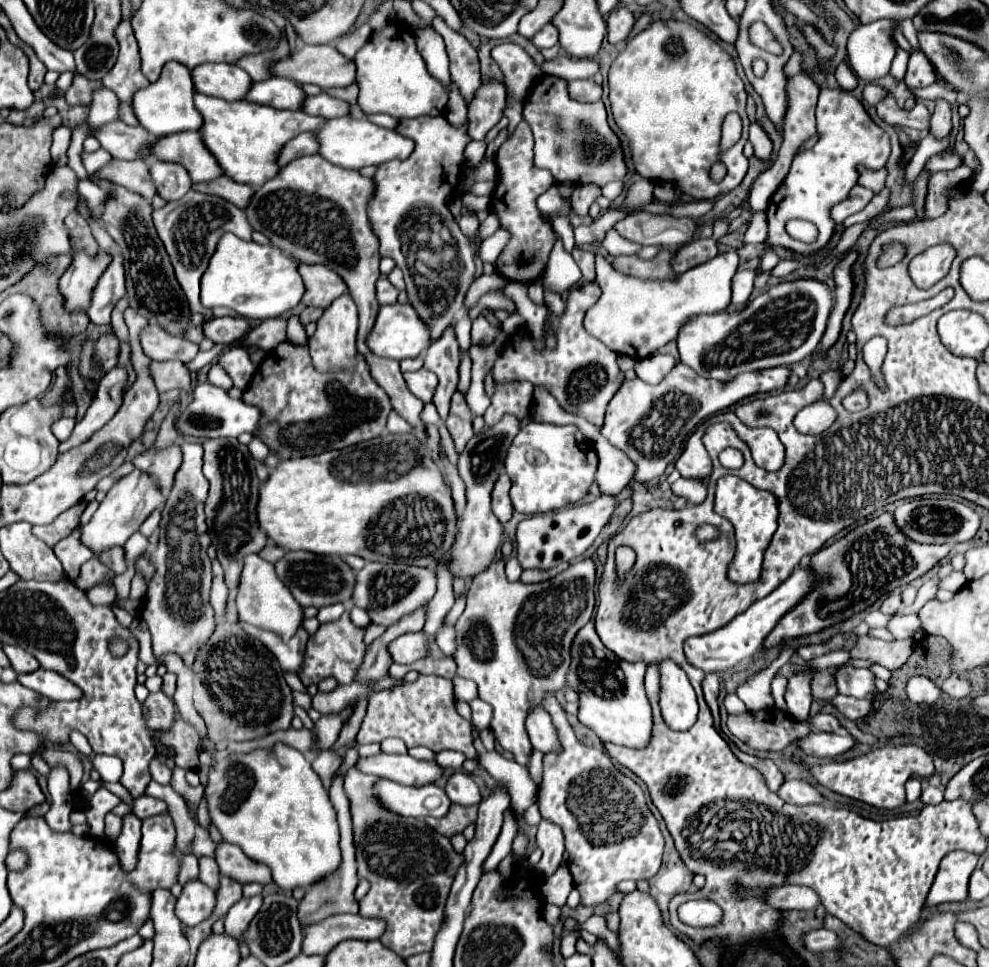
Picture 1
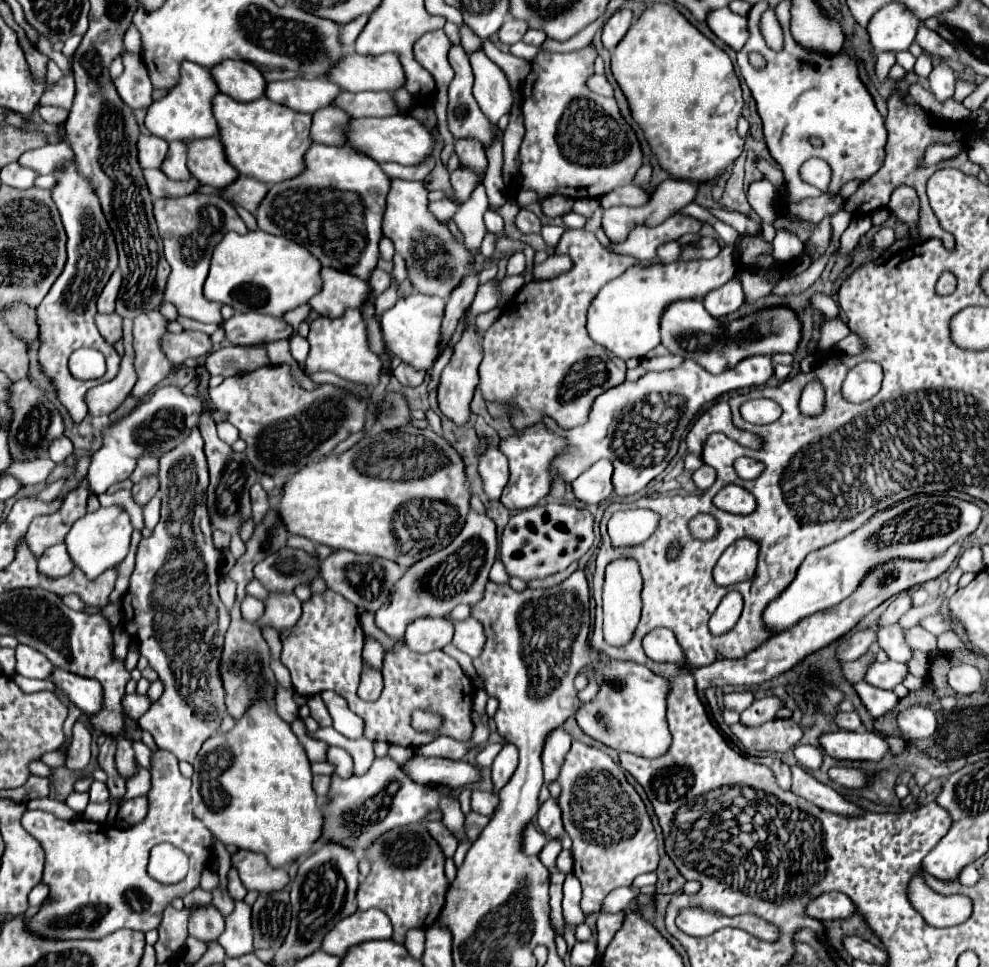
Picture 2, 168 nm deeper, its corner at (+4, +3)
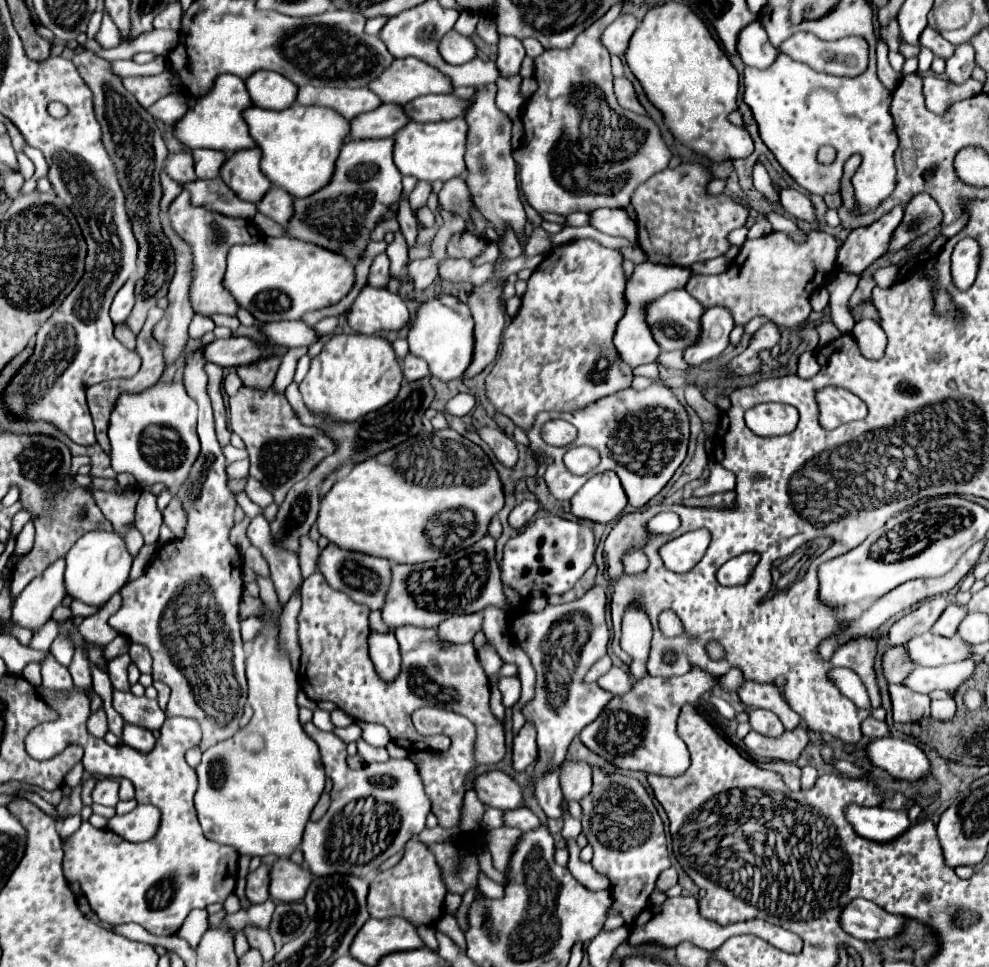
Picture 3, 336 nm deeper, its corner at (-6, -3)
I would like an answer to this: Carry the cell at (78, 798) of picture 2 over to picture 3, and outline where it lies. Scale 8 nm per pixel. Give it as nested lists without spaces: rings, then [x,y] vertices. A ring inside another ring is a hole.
[[[74,814],[74,816],[68,816],[64,822],[62,822],[62,832],[60,832],[60,836],[64,838],[64,836],[70,836],[72,832],[76,832],[76,828],[80,826],[80,822],[82,822],[82,818],[80,818],[80,814]]]

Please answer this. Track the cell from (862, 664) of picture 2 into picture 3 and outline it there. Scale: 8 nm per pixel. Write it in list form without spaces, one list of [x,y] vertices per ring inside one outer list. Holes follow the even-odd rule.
[[[904,646],[888,648],[882,656],[882,672],[888,684],[900,684],[912,668],[914,666],[908,664],[908,660],[904,660]]]

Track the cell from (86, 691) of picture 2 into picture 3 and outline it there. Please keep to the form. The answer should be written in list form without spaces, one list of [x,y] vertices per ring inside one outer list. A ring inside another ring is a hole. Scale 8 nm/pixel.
[[[112,690],[112,706],[128,724],[136,724],[148,730],[158,730],[166,720],[164,710],[156,700],[150,700],[146,696],[138,698],[132,692]]]

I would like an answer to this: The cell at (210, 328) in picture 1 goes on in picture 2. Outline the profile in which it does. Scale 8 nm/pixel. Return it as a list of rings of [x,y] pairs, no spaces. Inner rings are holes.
[[[234,314],[224,324],[226,338],[232,344],[240,346],[264,346],[266,342],[286,340],[292,334],[292,328],[282,318],[270,314]]]

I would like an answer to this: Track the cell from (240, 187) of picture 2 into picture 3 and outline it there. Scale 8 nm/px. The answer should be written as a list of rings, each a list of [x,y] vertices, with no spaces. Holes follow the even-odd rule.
[[[272,186],[262,196],[262,200],[256,204],[256,208],[260,214],[264,214],[264,216],[268,216],[268,218],[272,218],[284,226],[288,222],[288,216],[292,216],[292,200],[294,198],[288,192]]]

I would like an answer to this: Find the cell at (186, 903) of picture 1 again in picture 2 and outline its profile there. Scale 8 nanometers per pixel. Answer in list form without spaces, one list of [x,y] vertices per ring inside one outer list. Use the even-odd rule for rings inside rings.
[[[196,906],[192,908],[192,916],[190,916],[190,924],[188,924],[188,934],[200,942],[212,942],[218,940],[218,934],[222,934],[224,926],[224,916],[214,908],[200,908],[196,910]]]

